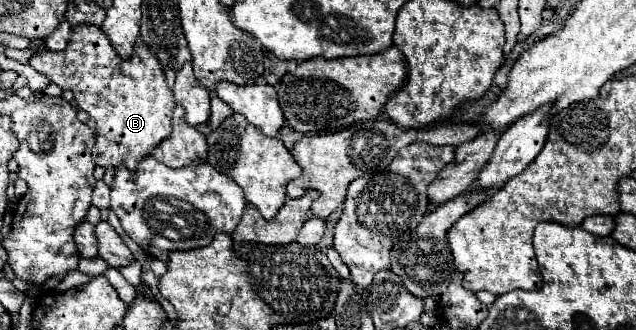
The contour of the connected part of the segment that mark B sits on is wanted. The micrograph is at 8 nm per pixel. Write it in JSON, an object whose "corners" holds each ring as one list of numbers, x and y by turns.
{"corners":[[93,25,73,27,71,41,63,53,47,51,31,55,29,65,49,77,61,89,73,91,79,109,95,119,97,143,93,147,93,161,99,167,127,167,137,171,137,165,151,155,151,151,171,135,171,115,175,99,167,87,165,73,157,65,157,57,137,41,129,61,117,57,105,33]]}

